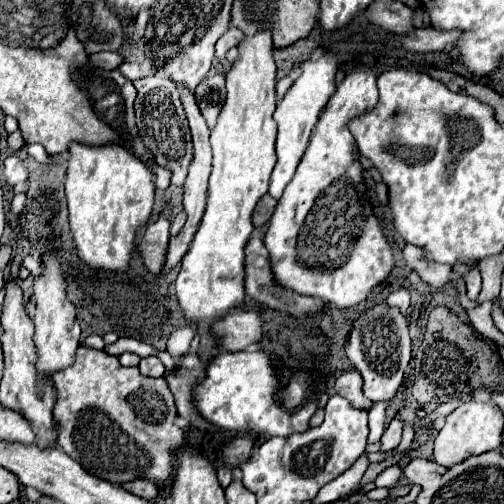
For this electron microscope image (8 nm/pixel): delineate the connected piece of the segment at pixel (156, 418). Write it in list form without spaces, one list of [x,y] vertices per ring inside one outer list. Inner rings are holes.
[[[80,346],[76,352],[76,360],[68,368],[56,372],[52,380],[58,390],[54,408],[54,418],[60,424],[58,444],[72,460],[80,462],[90,474],[112,480],[114,484],[126,484],[138,478],[164,482],[172,476],[174,456],[180,448],[186,446],[186,436],[174,424],[176,406],[164,378],[146,378],[138,372],[138,368],[120,366],[118,358],[106,354],[104,350]]]

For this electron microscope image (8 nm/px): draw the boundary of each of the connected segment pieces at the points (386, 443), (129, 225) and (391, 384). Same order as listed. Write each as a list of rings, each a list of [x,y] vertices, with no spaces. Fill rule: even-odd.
[[[400,412],[392,418],[392,422],[388,424],[384,436],[382,436],[382,452],[384,450],[394,450],[402,440],[402,418],[400,418]]]
[[[70,144],[66,198],[70,232],[78,258],[92,270],[126,272],[136,248],[136,232],[146,228],[154,206],[154,176],[132,152],[122,146]]]
[[[384,302],[372,306],[364,314],[354,320],[354,328],[346,342],[346,354],[352,366],[364,378],[364,396],[372,402],[390,404],[396,398],[398,388],[404,380],[404,368],[410,362],[412,340],[408,334],[408,322],[398,312],[398,308],[390,308]]]

